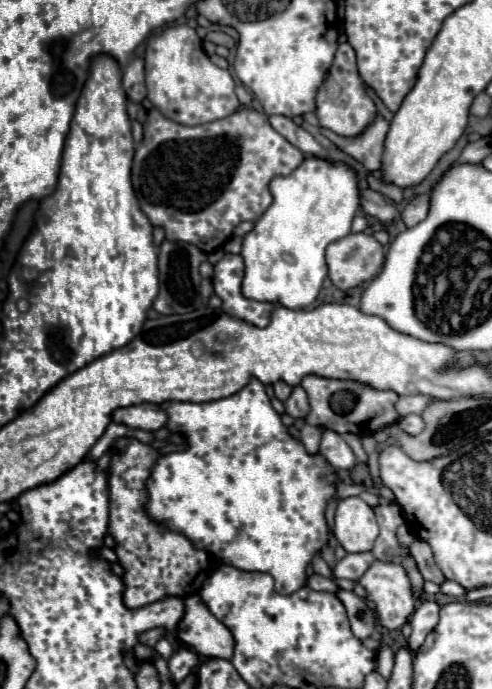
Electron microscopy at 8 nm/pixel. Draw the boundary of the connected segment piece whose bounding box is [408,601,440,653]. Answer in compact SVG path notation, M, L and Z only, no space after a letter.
M424 601L412 615L410 625L412 625L412 635L408 639L408 647L412 653L418 651L418 647L422 645L422 641L426 639L426 635L436 627L438 623L438 611L440 607L434 601Z

